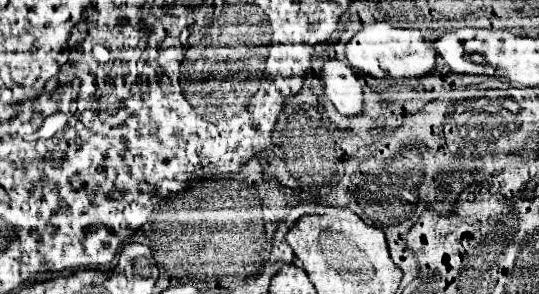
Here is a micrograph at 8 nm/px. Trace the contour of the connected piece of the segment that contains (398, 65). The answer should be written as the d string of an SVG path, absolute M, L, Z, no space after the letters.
M373 22L365 26L357 36L345 44L345 56L357 72L371 78L389 78L395 82L431 76L437 70L435 50L429 46L427 38L419 30L401 30L393 28L389 22Z

